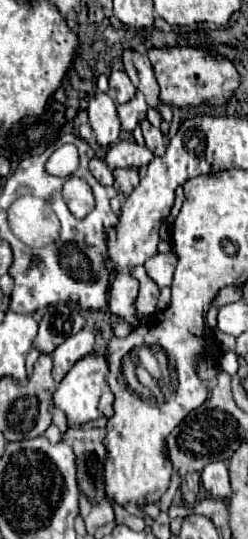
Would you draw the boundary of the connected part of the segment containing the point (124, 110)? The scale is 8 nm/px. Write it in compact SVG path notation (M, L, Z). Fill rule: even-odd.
M136 91L136 95L124 103L124 105L118 105L118 115L120 115L120 121L122 121L122 129L124 131L134 131L134 127L146 119L146 99L142 97L142 93Z

